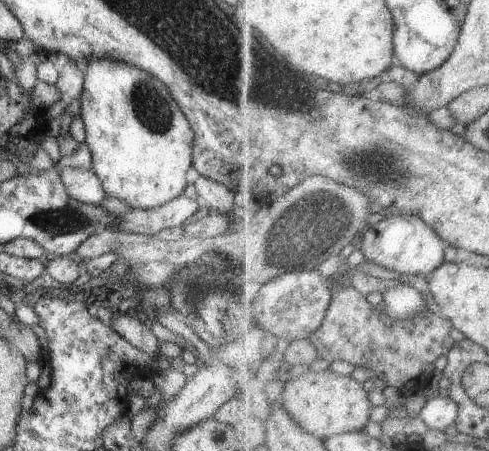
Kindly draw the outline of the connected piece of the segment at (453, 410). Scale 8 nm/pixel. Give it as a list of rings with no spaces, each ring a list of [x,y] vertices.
[[[451,396],[430,398],[420,413],[429,429],[441,431],[456,423],[459,414],[460,405]]]

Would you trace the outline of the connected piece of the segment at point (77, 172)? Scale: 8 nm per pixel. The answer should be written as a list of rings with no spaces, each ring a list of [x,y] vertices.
[[[66,167],[60,172],[63,185],[68,194],[79,201],[100,205],[109,194],[102,186],[101,178],[90,169]]]

